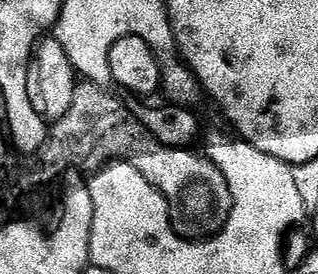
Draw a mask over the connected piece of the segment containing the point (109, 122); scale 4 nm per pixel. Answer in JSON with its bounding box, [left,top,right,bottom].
[23,82,221,239]

